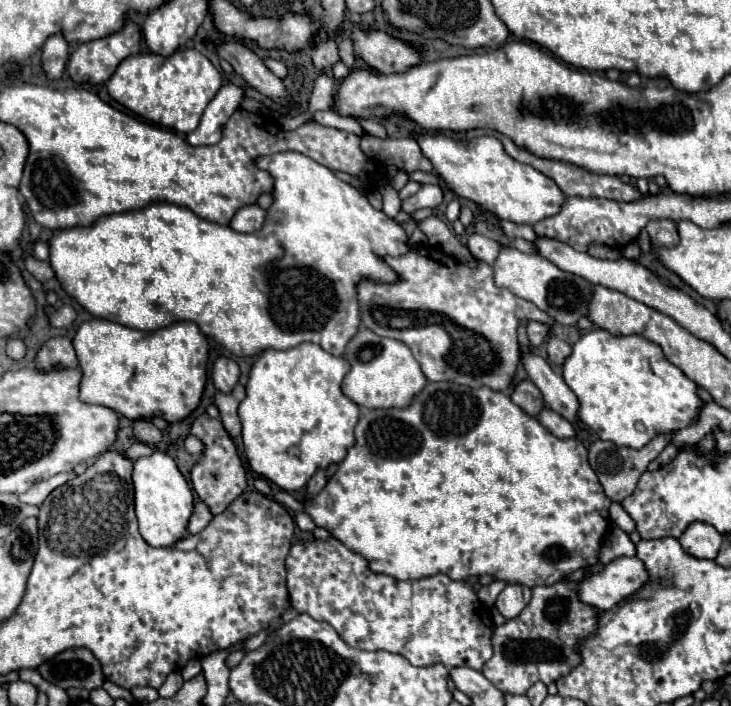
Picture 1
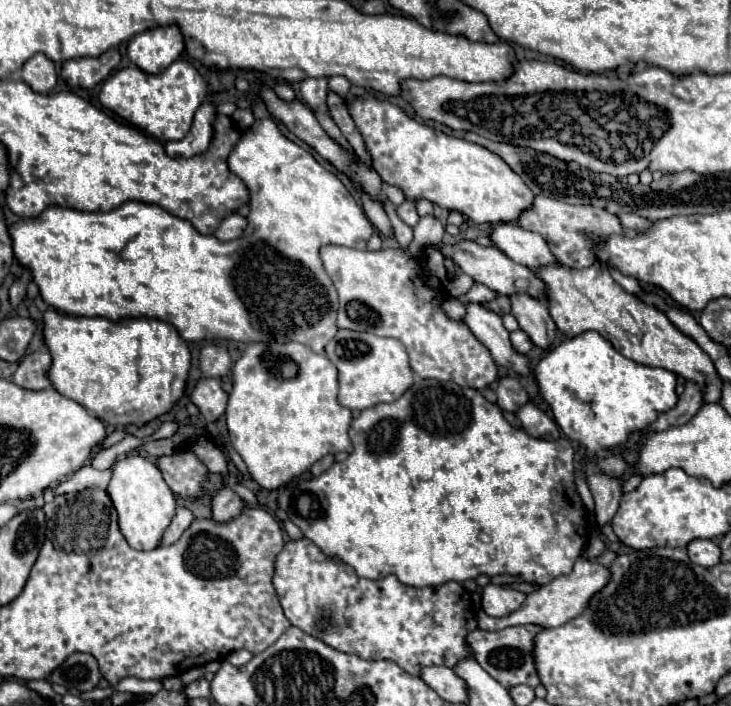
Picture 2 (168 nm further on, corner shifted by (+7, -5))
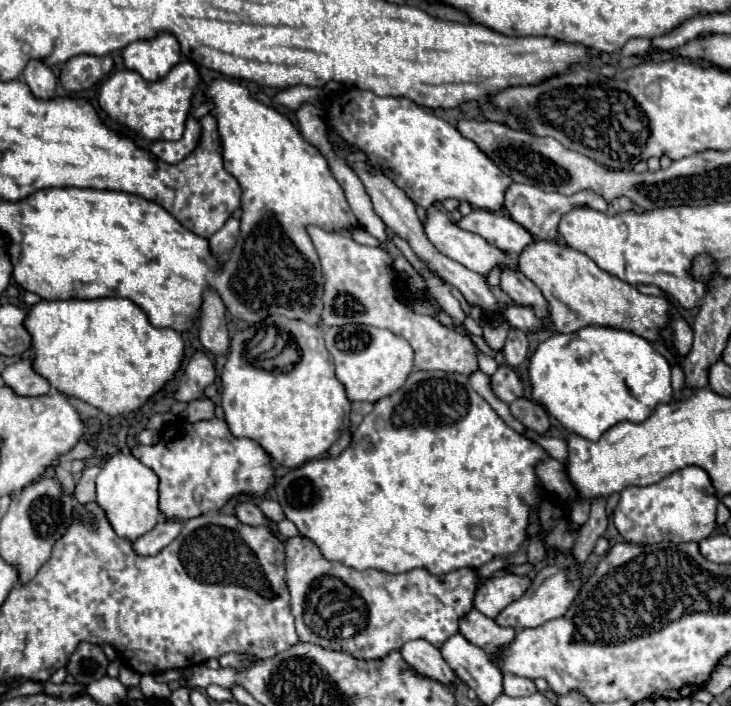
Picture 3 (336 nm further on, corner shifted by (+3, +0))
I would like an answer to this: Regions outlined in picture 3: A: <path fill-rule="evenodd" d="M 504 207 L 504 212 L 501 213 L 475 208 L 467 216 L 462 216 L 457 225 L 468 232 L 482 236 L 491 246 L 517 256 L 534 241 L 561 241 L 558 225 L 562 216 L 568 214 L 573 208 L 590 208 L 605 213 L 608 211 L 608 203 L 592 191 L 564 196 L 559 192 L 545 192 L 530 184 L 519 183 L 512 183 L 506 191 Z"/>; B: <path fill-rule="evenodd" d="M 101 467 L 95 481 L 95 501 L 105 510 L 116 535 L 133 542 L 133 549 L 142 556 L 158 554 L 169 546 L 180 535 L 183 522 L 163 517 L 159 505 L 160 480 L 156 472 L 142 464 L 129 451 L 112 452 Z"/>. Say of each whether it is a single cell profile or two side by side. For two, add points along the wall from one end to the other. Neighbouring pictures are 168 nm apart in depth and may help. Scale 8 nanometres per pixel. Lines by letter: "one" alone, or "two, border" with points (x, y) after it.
A: two, border (504, 212), (517, 221), (535, 240)
B: two, border (162, 516), (151, 529), (138, 537), (133, 543)

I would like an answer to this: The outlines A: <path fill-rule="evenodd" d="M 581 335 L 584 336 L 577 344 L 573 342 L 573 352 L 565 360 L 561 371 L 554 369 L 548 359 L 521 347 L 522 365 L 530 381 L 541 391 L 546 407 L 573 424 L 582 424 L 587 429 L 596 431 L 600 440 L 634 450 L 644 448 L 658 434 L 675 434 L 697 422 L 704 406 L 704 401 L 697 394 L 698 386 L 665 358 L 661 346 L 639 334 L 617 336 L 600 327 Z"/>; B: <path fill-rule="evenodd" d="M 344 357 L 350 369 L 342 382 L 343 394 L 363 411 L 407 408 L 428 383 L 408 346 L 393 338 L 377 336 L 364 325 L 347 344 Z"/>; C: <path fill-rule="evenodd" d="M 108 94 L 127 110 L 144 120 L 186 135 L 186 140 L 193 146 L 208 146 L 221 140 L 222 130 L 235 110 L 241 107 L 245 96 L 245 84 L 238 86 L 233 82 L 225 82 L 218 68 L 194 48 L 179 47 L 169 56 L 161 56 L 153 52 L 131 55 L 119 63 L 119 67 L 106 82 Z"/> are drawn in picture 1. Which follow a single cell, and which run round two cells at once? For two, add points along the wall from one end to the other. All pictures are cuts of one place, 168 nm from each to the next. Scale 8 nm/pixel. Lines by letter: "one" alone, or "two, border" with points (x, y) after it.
A: two, border (560, 371), (564, 382), (578, 400), (577, 414), (582, 423)
B: one
C: two, border (225, 82), (202, 111), (196, 127), (186, 135)

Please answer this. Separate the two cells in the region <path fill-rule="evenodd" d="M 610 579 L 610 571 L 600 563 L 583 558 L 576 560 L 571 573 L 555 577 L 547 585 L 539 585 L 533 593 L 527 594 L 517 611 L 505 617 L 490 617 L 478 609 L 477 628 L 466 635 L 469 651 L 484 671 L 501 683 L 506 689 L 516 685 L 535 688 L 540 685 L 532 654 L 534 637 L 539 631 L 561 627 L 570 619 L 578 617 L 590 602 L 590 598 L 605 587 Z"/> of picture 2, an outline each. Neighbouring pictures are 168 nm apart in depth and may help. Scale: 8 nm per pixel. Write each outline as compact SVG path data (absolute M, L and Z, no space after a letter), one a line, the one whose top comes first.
M582 556L576 560L571 569L571 573L555 577L553 581L547 585L539 585L533 593L527 594L526 600L522 602L517 611L509 613L505 617L490 617L486 615L484 610L478 609L477 628L488 631L499 631L506 627L518 625L536 625L544 629L553 629L561 627L568 623L570 619L578 617L590 602L590 598L598 592L599 589L605 587L610 579L610 571L600 563L583 558Z
M518 625L499 631L476 628L466 635L466 643L469 651L478 664L484 668L484 671L487 671L495 681L501 683L506 689L521 684L535 688L540 685L540 679L538 679L537 669L534 666L532 649L534 637L539 631L543 631L543 629L536 625Z

